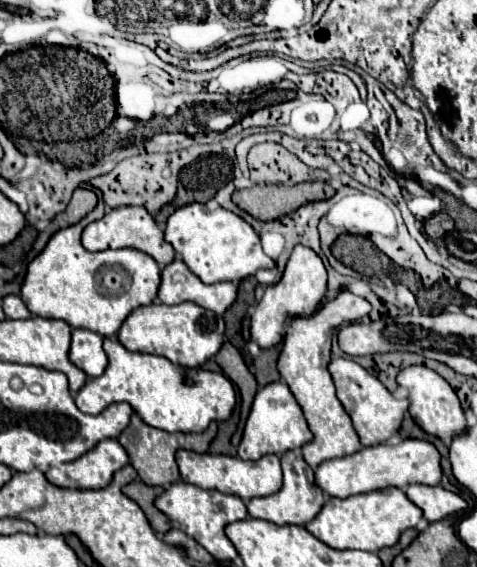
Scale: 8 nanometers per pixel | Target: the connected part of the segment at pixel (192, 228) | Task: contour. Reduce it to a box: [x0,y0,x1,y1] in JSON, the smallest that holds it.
[164,203,276,285]

